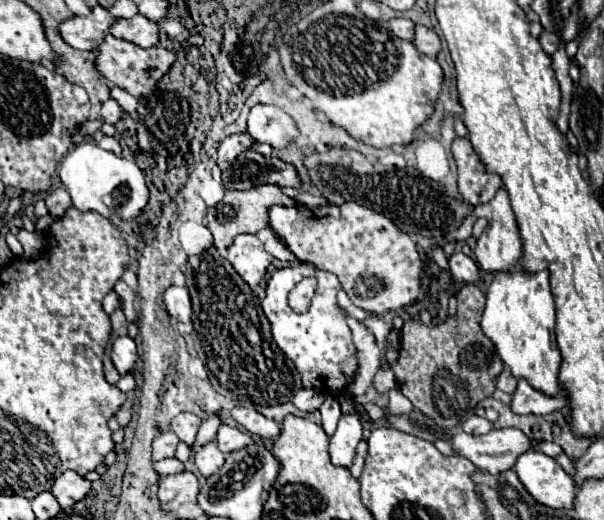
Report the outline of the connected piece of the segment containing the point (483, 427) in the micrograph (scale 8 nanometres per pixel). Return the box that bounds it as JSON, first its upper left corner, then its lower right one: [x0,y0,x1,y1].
[463,415,493,435]

